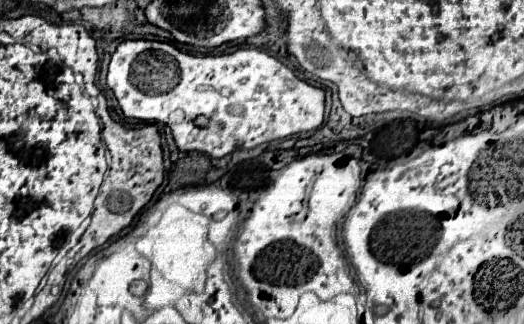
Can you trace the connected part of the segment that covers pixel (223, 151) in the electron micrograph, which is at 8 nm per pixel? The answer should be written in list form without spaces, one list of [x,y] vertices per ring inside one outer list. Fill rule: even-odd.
[[[144,39],[122,41],[108,67],[108,87],[114,91],[126,117],[166,123],[180,151],[202,151],[210,157],[224,157],[238,147],[254,149],[266,141],[314,131],[324,121],[324,91],[300,81],[284,63],[258,49],[240,49],[232,55],[218,57],[194,57],[178,51],[170,43]],[[200,115],[210,119],[208,129],[194,125],[194,119]]]

